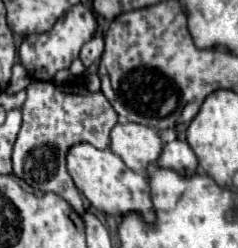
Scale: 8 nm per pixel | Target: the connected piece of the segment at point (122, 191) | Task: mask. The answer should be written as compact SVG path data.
M76 143L72 149L68 149L66 157L68 173L74 179L76 187L80 193L102 213L122 217L130 211L138 211L144 215L144 221L152 223L154 221L154 211L152 211L152 201L150 201L150 187L148 187L148 177L144 173L136 173L120 161L110 149L96 149L90 143Z

